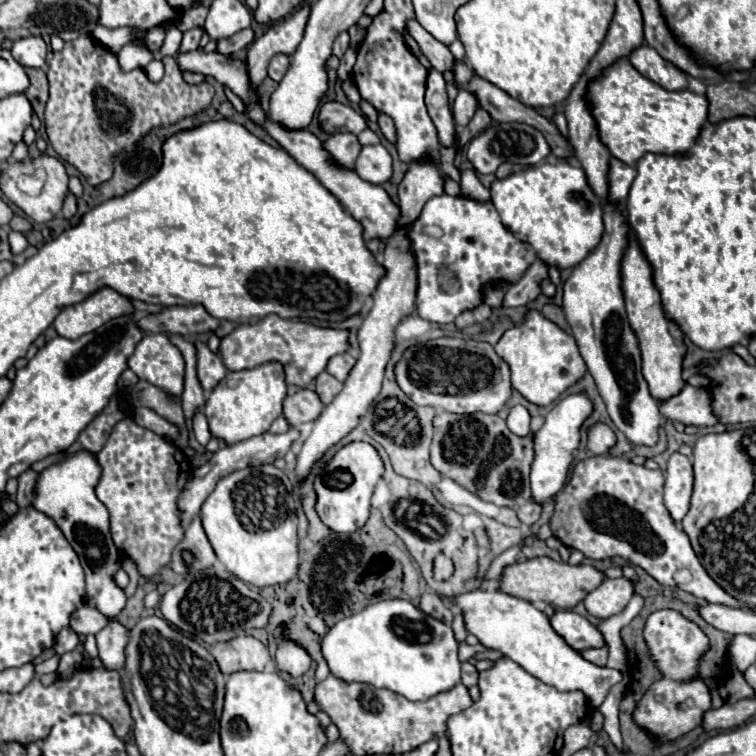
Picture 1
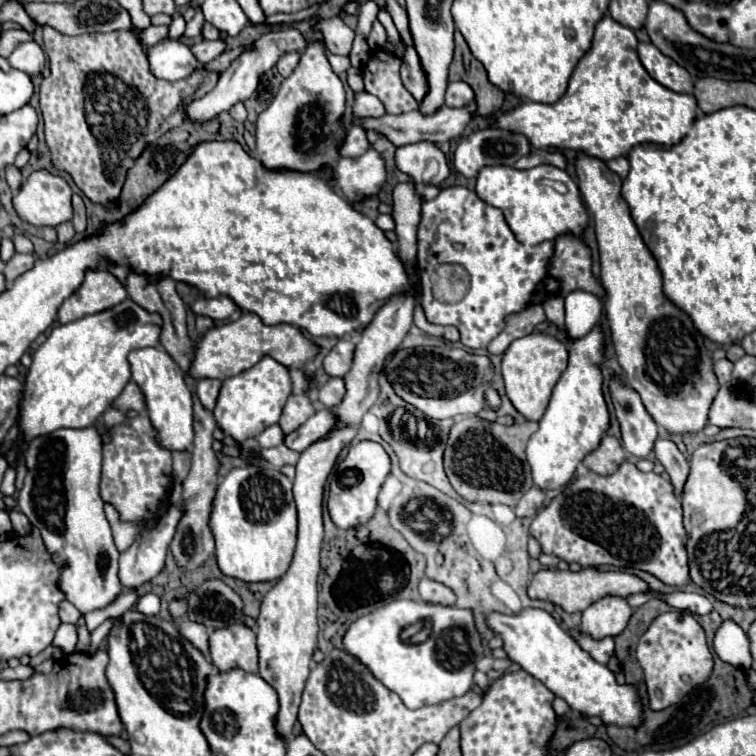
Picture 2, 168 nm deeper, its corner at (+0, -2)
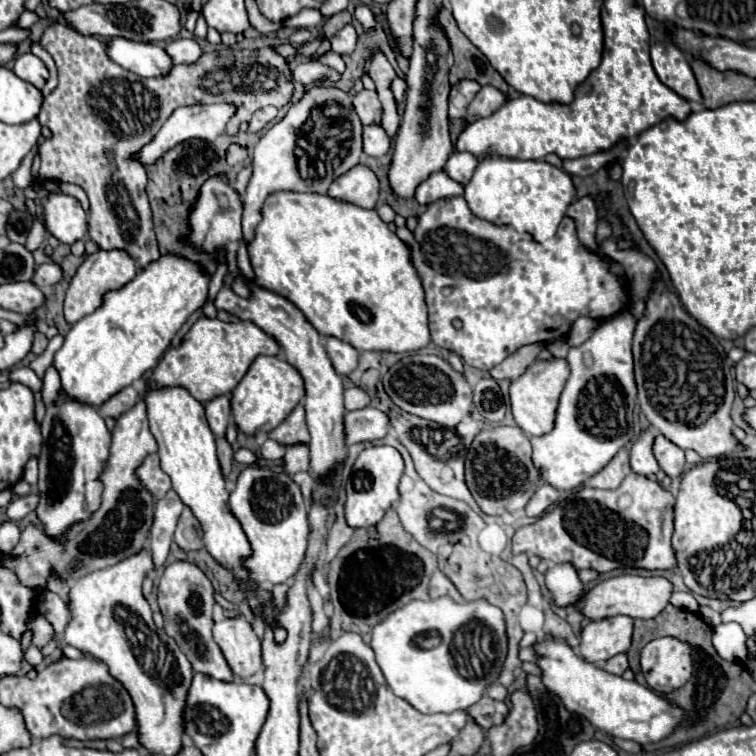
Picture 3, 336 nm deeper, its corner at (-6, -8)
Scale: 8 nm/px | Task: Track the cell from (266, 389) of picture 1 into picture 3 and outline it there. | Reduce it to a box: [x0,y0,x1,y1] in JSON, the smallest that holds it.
[232,356,304,434]

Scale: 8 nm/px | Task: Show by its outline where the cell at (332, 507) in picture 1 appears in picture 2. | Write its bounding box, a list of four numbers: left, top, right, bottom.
[328,442,390,530]

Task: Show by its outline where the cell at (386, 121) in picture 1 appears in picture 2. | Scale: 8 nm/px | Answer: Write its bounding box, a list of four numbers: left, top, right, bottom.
[354,92,386,118]

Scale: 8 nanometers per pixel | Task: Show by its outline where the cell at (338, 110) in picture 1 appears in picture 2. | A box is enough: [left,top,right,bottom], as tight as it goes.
[352,102,476,146]

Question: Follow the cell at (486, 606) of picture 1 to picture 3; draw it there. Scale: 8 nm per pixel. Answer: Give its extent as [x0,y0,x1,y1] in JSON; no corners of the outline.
[536,640,684,744]

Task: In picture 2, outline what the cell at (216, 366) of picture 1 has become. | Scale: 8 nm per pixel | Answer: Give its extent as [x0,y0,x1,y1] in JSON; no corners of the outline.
[196,378,220,410]

